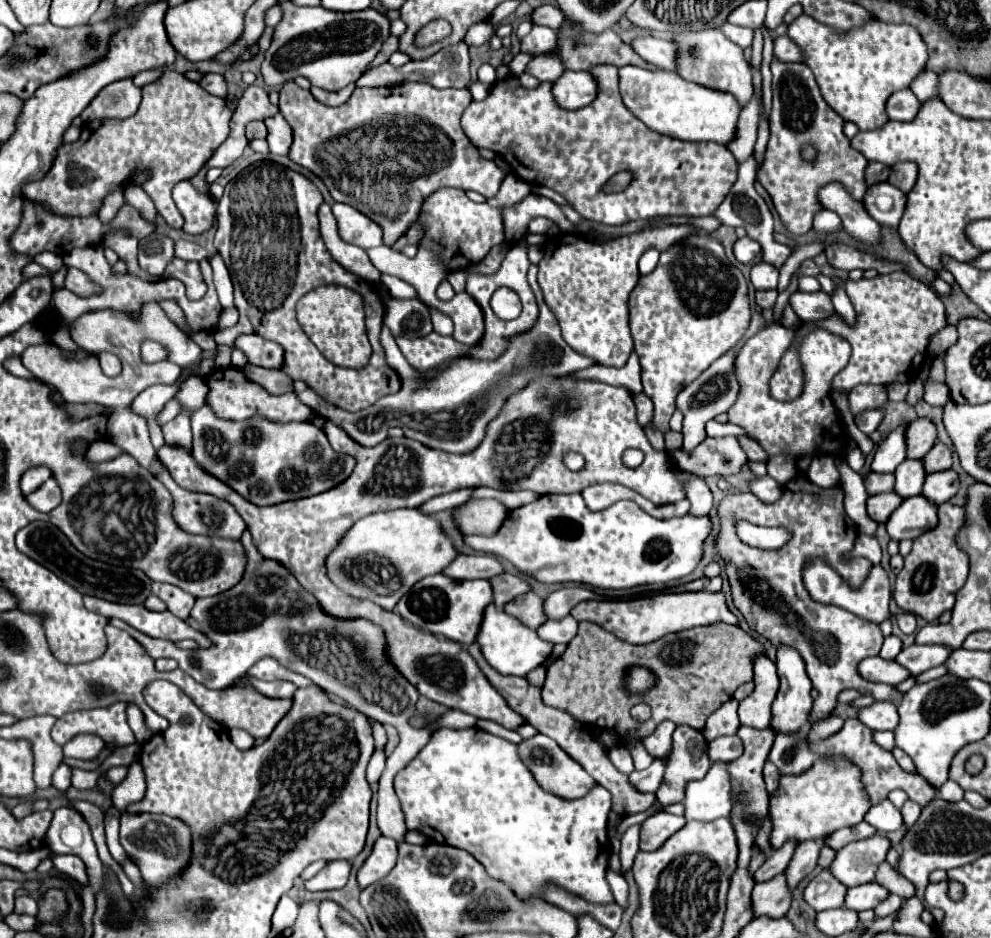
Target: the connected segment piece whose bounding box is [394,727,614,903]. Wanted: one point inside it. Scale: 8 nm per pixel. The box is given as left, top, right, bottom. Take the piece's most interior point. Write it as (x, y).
(468, 788)

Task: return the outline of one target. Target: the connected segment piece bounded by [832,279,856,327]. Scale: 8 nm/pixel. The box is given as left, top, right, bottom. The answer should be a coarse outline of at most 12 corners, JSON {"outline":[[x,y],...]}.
{"outline":[[834,279],[836,293],[832,295],[836,313],[852,327],[854,307],[850,303],[844,281]]}

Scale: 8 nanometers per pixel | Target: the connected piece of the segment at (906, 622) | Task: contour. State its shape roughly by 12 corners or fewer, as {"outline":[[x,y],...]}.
{"outline":[[900,613],[902,633],[916,631],[916,617],[912,613]]}

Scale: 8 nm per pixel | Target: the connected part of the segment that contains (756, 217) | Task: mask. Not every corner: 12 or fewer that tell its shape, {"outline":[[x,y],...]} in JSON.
{"outline":[[754,155],[714,211],[722,225],[744,227],[762,259],[782,267],[788,245],[776,243],[774,219],[756,193]]}

